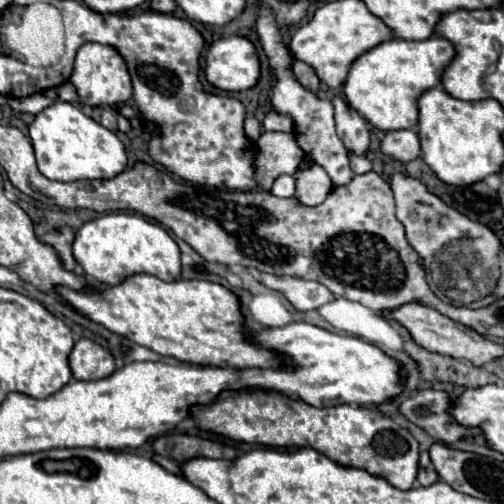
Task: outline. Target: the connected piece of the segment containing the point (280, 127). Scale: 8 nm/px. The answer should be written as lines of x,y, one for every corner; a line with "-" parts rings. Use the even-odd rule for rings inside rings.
269,111
263,119
263,129
265,131
283,131
283,133
291,133
293,131
293,121
289,117
277,115
273,111

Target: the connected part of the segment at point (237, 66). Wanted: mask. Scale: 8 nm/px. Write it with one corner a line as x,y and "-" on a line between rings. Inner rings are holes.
223,37
209,47
203,71
207,83
217,89
251,89
259,79
259,59
255,45
245,37

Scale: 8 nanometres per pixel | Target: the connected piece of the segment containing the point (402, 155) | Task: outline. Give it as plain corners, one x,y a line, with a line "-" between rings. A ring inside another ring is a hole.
401,129
401,131
389,131
381,139
381,151
389,157
395,157
403,163
413,161
419,157
419,137
411,129

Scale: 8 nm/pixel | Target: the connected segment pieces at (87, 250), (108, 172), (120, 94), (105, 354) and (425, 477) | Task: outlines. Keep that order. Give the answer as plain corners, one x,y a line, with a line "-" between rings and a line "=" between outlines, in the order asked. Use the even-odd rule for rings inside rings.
123,211
105,213
83,223
83,227
75,233
73,257
91,279
107,285
117,285
135,273
149,273
163,281
175,281
181,273
179,247
169,233
161,225
155,225
141,215
=
57,101
37,113
35,121
29,125
29,139
35,149
39,171
53,181
109,179
127,165
125,147
119,137
67,101
=
85,43
77,51
73,63
73,75
69,77
69,83
75,87
81,107
99,107
99,105
113,107
125,103
131,97
131,77
127,73
125,61
113,47
99,45
99,43
=
79,339
69,355
69,365
75,379
95,381
109,377
115,371
115,357
91,339
=
421,467
419,469
419,475
417,475
417,481
423,485
423,487
429,487
429,485
433,485
433,483
437,483
439,481
439,475
437,475
437,471
433,469
433,467

